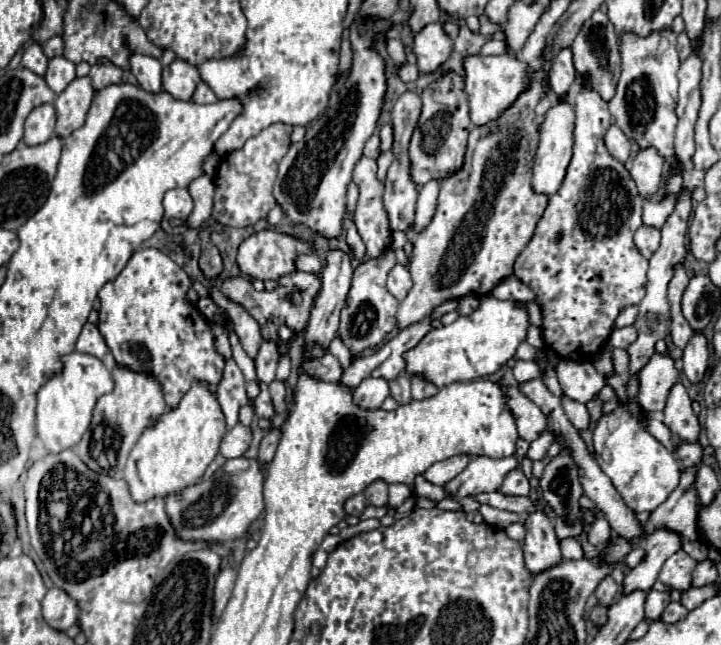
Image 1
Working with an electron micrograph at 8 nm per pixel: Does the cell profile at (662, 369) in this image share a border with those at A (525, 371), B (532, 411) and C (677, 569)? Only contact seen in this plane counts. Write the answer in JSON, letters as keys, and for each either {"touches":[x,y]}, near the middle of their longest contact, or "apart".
{"A":"apart","B":"apart","C":"apart"}

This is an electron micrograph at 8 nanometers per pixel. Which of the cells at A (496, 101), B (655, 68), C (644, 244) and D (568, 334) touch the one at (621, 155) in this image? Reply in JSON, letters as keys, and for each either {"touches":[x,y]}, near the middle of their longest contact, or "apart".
{"A":"apart","B":{"touches":[622,130]},"C":"apart","D":{"touches":[608,149]}}

